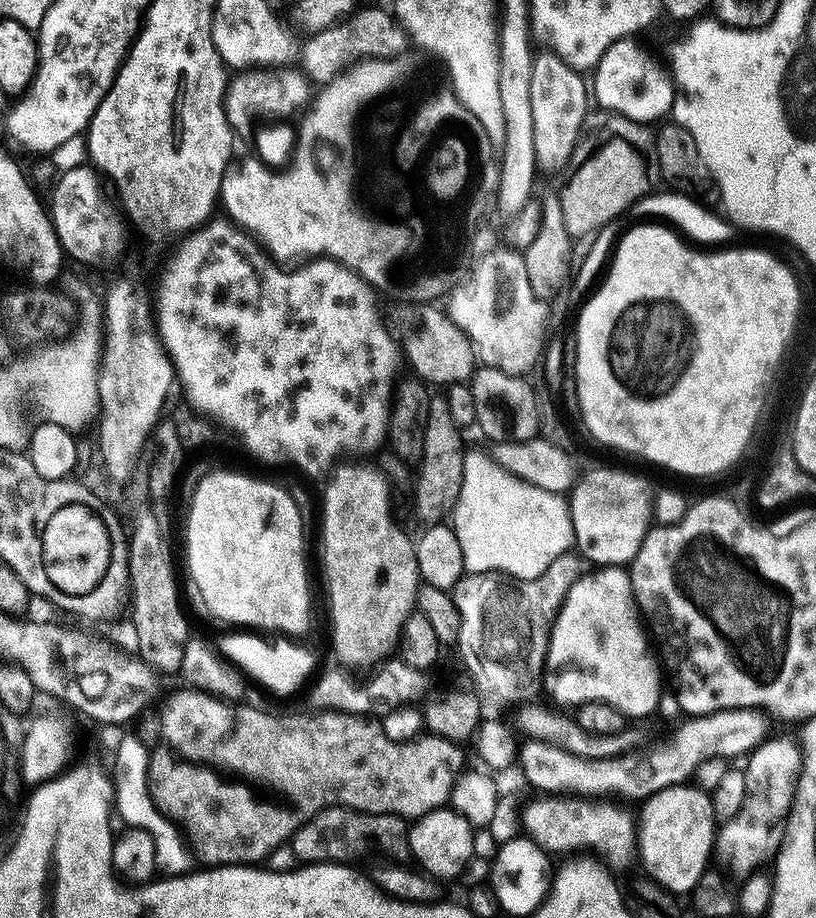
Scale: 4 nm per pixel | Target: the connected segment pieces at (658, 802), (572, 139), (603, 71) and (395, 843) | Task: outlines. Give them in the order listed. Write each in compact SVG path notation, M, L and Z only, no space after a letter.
M687 783L675 784L673 788L664 788L655 792L643 801L638 816L638 857L644 863L644 868L649 877L655 880L662 888L668 889L673 894L691 893L698 882L698 878L709 867L708 855L714 852L714 837L718 831L718 821L712 815L712 802L706 802L709 793L698 794L698 788Z
M555 54L537 55L532 61L530 110L534 110L534 150L541 169L560 168L572 159L572 151L582 135L584 118L590 111L590 92L579 71Z
M625 38L611 44L595 66L596 81L593 84L591 81L590 88L594 93L595 103L597 100L601 109L615 112L633 122L659 121L669 115L674 99L674 84L666 75L665 65L663 68L636 42L635 39Z
M333 806L323 808L316 816L311 816L298 831L292 835L290 847L297 861L304 864L347 864L360 860L371 852L381 852L389 856L389 861L404 862L410 856L408 841L409 821L394 814L377 812L358 812L354 808Z

